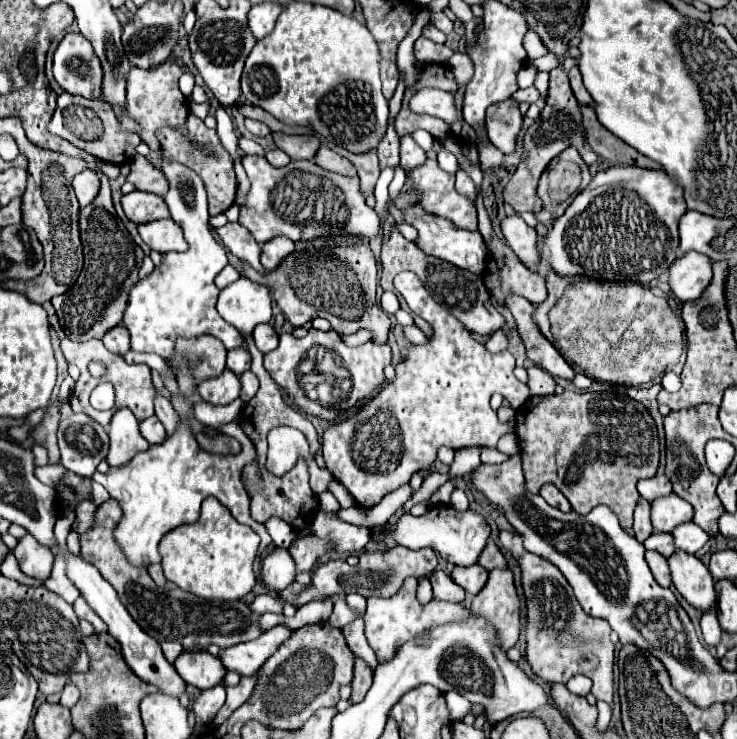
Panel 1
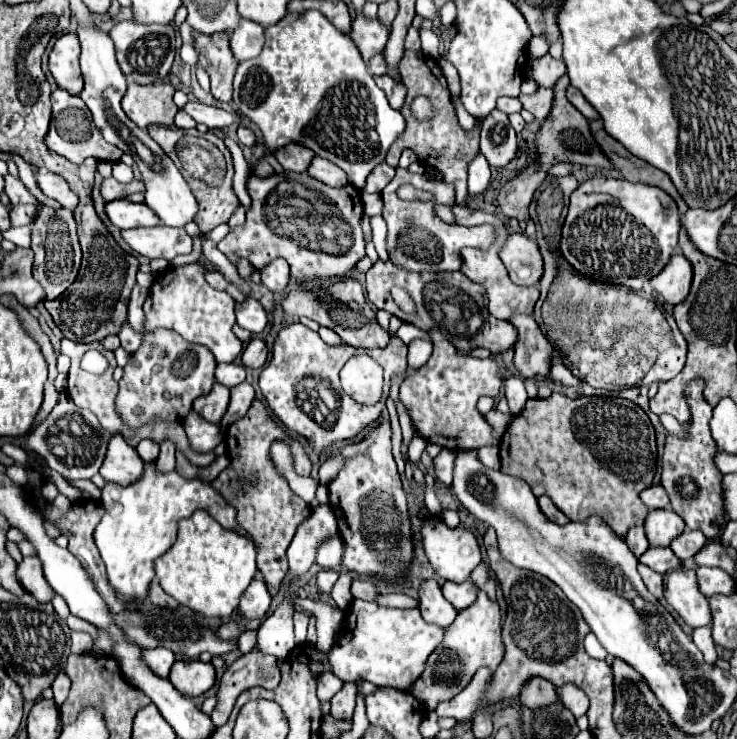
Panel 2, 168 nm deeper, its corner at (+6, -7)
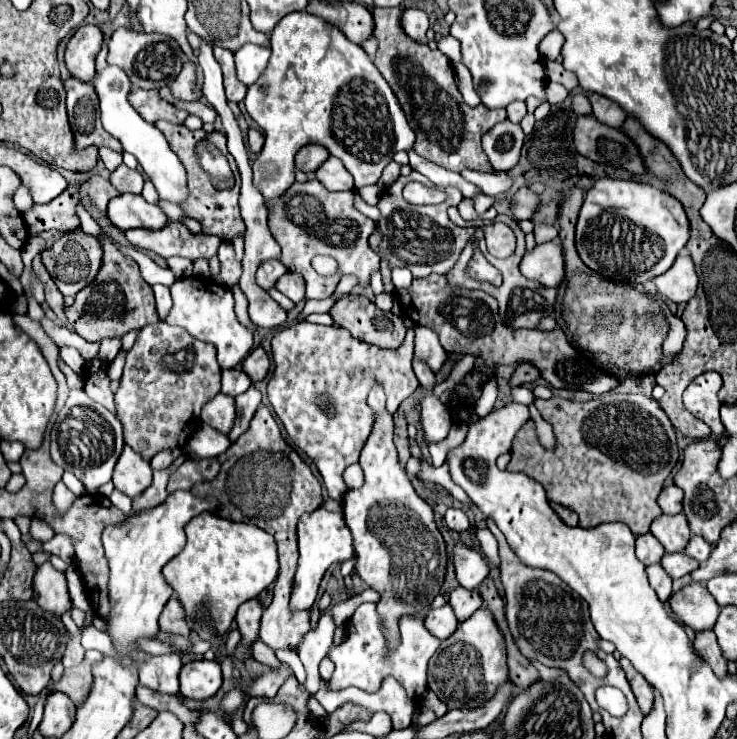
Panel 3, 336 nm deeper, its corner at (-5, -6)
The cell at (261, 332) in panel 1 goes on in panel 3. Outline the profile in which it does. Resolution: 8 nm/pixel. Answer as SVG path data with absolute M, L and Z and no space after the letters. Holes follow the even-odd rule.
M255 347L241 363L241 369L247 373L247 377L251 377L251 383L257 383L261 379L265 379L267 371L269 371L269 355L263 351L263 347Z

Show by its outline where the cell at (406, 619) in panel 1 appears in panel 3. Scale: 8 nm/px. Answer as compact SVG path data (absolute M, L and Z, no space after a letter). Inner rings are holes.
M375 603L359 605L347 625L347 639L329 651L329 659L335 663L333 677L327 683L329 691L357 687L367 693L375 693L379 689L381 681L387 675L391 675L403 685L403 689L407 691L407 697L419 699L421 693L427 689L427 663L433 657L433 653L441 641L425 629L421 613L415 613L411 617L403 617L399 623L399 629L401 629L399 647L395 651L387 651L385 649L387 641L381 631L381 619L375 611Z

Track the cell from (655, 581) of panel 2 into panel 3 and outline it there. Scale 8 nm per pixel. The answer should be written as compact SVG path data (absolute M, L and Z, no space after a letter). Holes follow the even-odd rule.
M659 563L649 565L645 571L647 571L647 577L649 577L649 585L655 589L657 597L661 601L667 601L669 595L671 595L671 577L665 575L665 569Z

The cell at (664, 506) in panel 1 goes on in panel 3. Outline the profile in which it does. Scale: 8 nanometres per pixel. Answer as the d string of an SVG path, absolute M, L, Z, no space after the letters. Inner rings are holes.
M661 515L651 523L651 533L665 547L667 553L679 553L687 547L691 531L687 517L679 515Z

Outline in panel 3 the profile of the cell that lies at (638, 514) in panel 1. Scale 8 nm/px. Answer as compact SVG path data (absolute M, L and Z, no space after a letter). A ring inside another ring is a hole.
M645 533L645 535L639 535L639 537L637 537L635 555L637 555L637 559L639 559L643 565L659 563L661 557L663 557L663 553L665 553L663 545L661 545L651 533Z

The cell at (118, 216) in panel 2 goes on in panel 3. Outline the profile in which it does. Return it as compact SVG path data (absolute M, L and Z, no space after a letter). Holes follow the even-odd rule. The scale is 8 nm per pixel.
M117 195L109 201L107 215L115 227L121 231L127 229L161 229L167 223L167 215L159 209L159 205L147 203L141 195Z

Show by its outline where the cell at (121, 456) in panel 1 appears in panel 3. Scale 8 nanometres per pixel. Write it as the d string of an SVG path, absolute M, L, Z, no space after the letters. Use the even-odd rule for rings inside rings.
M125 445L113 473L113 485L117 491L125 493L127 497L135 499L141 495L149 485L151 485L151 475L153 469L149 461L141 459L131 447Z

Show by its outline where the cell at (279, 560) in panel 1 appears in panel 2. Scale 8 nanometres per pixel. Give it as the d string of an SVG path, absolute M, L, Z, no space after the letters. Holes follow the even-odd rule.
M254 578L252 584L242 594L238 610L242 612L244 618L254 620L254 618L262 618L268 612L268 608L270 608L268 584L264 584L262 578Z

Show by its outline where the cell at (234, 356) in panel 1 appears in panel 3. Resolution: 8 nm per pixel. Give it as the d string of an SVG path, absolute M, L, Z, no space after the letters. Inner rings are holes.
M225 369L221 373L221 393L229 395L229 397L237 397L241 393L245 393L251 387L251 379L239 369Z

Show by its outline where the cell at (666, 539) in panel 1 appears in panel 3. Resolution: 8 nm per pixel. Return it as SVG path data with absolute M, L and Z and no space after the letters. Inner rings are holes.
M665 553L663 559L661 559L661 565L671 579L685 577L699 567L699 563L691 557L687 557L685 553Z

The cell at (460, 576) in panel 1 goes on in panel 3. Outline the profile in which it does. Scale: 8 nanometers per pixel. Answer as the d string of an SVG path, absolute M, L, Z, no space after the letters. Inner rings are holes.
M457 587L449 595L449 605L453 607L455 617L463 623L467 617L471 617L483 605L483 599L479 597L477 591L469 591L469 589Z

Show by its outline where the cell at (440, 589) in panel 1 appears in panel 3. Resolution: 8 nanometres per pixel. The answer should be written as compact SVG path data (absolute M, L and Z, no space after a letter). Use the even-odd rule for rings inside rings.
M447 603L445 607L439 607L439 609L431 609L425 617L425 627L427 631L431 631L431 635L435 635L437 639L447 639L449 635L455 633L459 621L455 619L453 615L453 609L451 605Z

